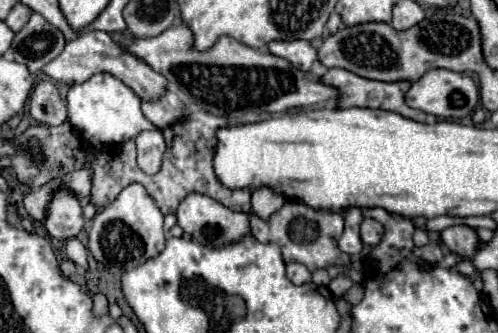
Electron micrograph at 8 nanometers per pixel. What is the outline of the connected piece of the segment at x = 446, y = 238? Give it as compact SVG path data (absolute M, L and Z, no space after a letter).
M452 225L452 227L444 229L440 233L440 237L442 237L442 243L452 253L464 257L466 261L470 261L478 253L478 249L482 247L482 241L480 241L476 229L472 229L468 225Z

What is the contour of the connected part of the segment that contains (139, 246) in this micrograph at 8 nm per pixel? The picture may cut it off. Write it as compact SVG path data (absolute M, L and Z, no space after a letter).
M132 183L110 205L106 205L94 215L92 227L88 231L88 249L96 263L104 269L136 269L138 265L162 253L166 243L162 223L164 215L154 203L154 199L148 195L148 191L140 183Z

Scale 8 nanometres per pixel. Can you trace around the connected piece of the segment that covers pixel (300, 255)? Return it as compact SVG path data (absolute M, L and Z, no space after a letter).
M286 201L284 207L270 217L270 221L262 221L256 215L250 215L252 223L252 235L262 243L276 243L282 249L284 263L298 261L304 263L312 273L320 267L332 267L332 265L348 265L350 257L338 249L338 239L344 231L344 219L340 213L326 213L326 211L314 211L300 203Z

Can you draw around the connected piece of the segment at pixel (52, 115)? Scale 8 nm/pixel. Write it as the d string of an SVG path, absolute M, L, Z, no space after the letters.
M42 79L28 101L30 117L44 125L62 125L66 121L66 103L58 93L58 87L50 79Z

